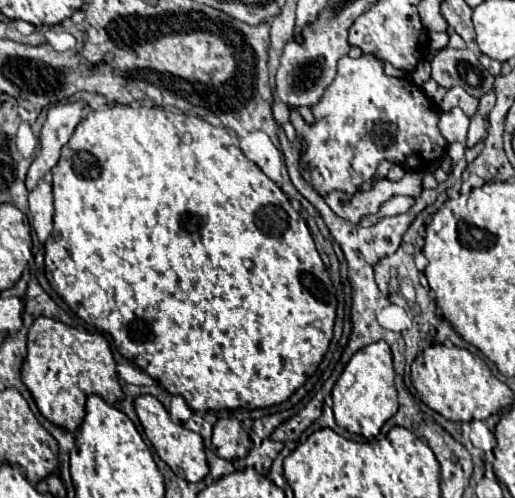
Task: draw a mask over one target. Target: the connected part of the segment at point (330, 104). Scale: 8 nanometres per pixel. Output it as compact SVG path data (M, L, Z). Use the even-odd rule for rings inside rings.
M363 54L357 60L343 56L337 64L335 80L325 90L321 102L313 106L317 122L307 126L301 114L291 110L291 124L299 140L307 142L307 150L301 156L303 176L321 196L327 196L331 190L355 194L361 182L373 178L379 162L405 162L409 154L405 140L439 138L437 130L433 130L439 114L419 86L403 78L385 76L383 64L375 56Z

